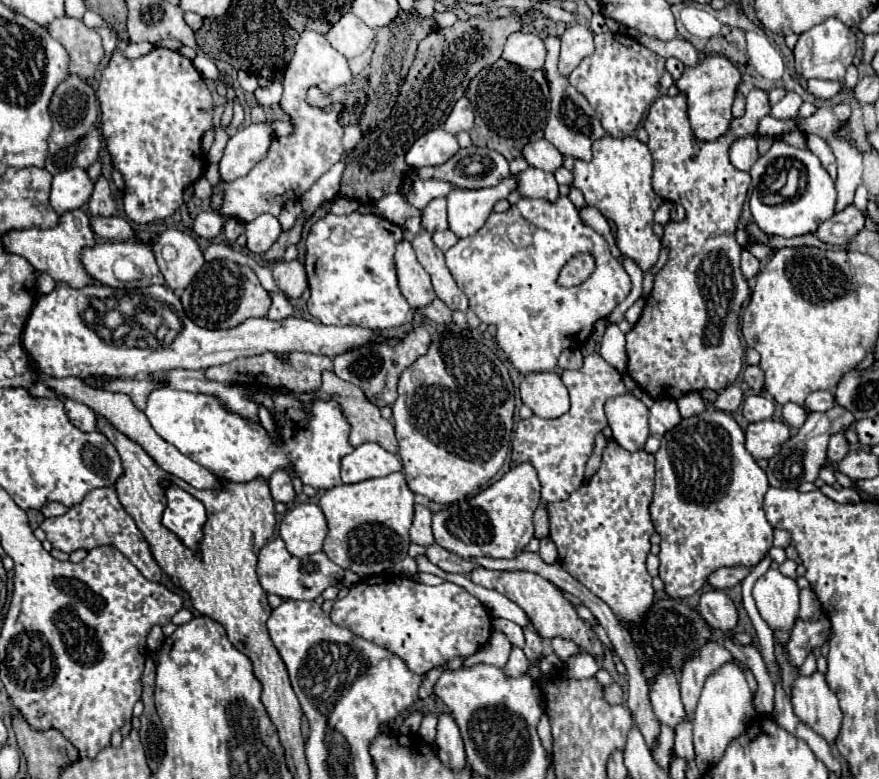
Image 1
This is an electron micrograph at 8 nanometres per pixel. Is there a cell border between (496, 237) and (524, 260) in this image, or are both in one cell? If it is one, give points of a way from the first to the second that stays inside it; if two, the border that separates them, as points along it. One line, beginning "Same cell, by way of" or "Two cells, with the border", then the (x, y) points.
Same cell, by way of (518, 256)

